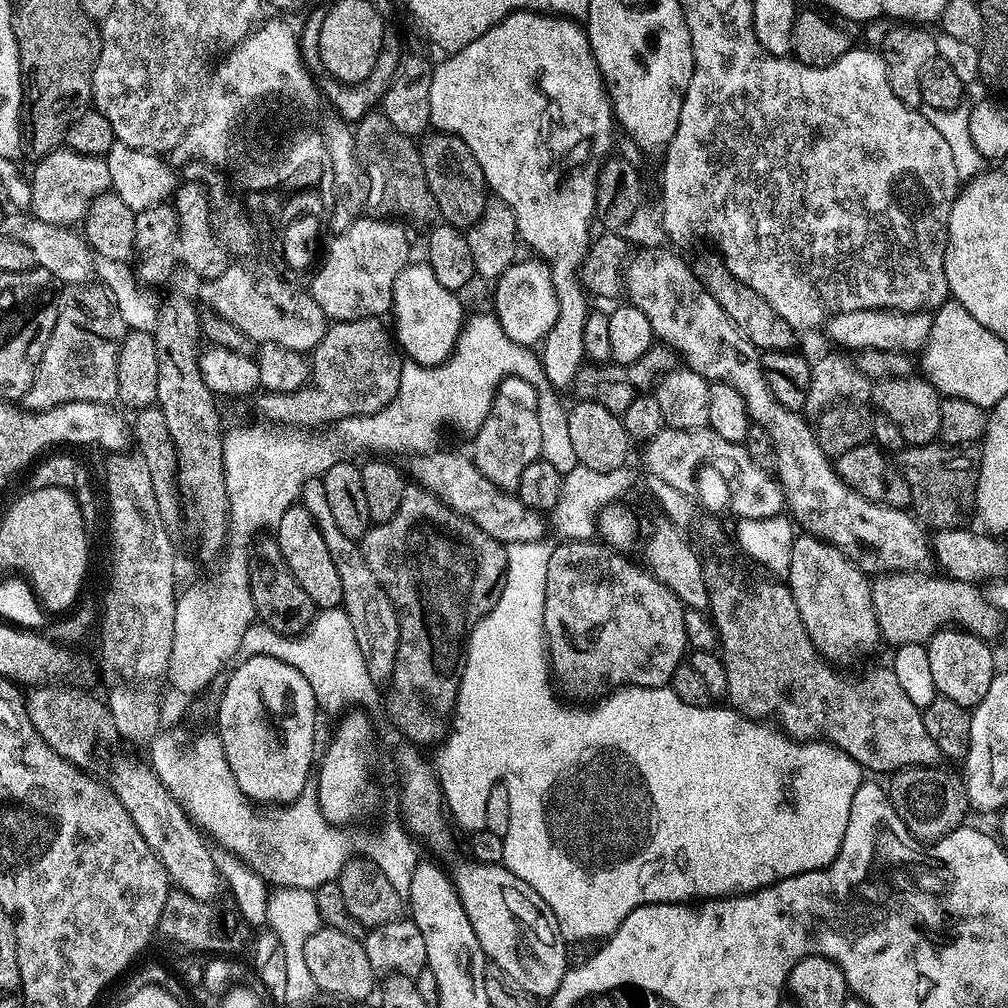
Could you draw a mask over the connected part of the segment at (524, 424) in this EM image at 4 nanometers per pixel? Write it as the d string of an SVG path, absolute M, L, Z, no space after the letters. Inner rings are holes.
M508 376L499 386L490 406L490 414L486 414L486 422L477 430L471 441L470 455L473 463L486 478L505 493L515 493L522 480L523 471L535 460L541 459L542 450L542 426L538 422L538 410L536 409L536 391L530 382L526 382L517 376Z

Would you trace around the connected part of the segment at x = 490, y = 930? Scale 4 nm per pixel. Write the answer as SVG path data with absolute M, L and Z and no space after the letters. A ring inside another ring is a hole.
M468 858L465 864L457 866L454 883L487 959L506 970L506 974L510 974L518 986L530 990L532 996L547 998L556 993L570 967L568 946L558 930L554 910L546 906L542 894L522 882L522 878L503 863L481 863L475 858Z

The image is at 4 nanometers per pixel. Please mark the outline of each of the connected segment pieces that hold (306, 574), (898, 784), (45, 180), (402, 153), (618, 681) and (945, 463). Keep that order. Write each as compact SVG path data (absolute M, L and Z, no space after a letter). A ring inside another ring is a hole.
M299 502L293 504L286 514L282 514L282 522L278 522L274 529L274 539L282 550L282 558L286 558L286 566L290 566L290 574L294 574L298 586L310 594L310 602L314 602L317 609L339 608L343 605L342 581L338 578L338 569L330 559L330 550L326 550L326 542L310 510L306 510Z
M943 767L901 768L891 773L887 781L886 791L894 810L898 810L898 818L910 830L910 834L921 842L935 842L943 836L949 836L956 828L965 823L964 811L970 805L965 792L965 781L958 775L951 776L943 772Z
M67 146L54 149L50 154L39 157L35 163L36 169L30 172L30 211L42 222L65 226L79 225L88 212L90 202L94 202L94 198L98 198L112 187L110 170L104 158L87 156Z
M380 110L366 113L355 125L354 133L356 158L366 177L367 215L377 220L431 229L441 219L440 210L427 185L417 141L402 134L402 130L396 130L390 118L386 118Z
M588 540L557 543L546 566L544 638L550 676L559 695L569 696L572 702L599 702L626 687L665 687L689 651L684 603L651 571L643 572L634 561L627 560L623 551L595 543Z
M943 442L921 444L905 447L904 451L895 457L894 463L912 491L911 511L921 525L932 530L963 528L969 522L968 515L973 515L976 506L976 483L980 473L977 461L967 456L967 451L956 446L949 446Z

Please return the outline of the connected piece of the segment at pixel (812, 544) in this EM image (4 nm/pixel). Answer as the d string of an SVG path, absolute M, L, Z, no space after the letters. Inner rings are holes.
M799 535L791 551L786 585L798 606L810 642L833 665L852 664L882 644L869 577L832 544L815 536Z

